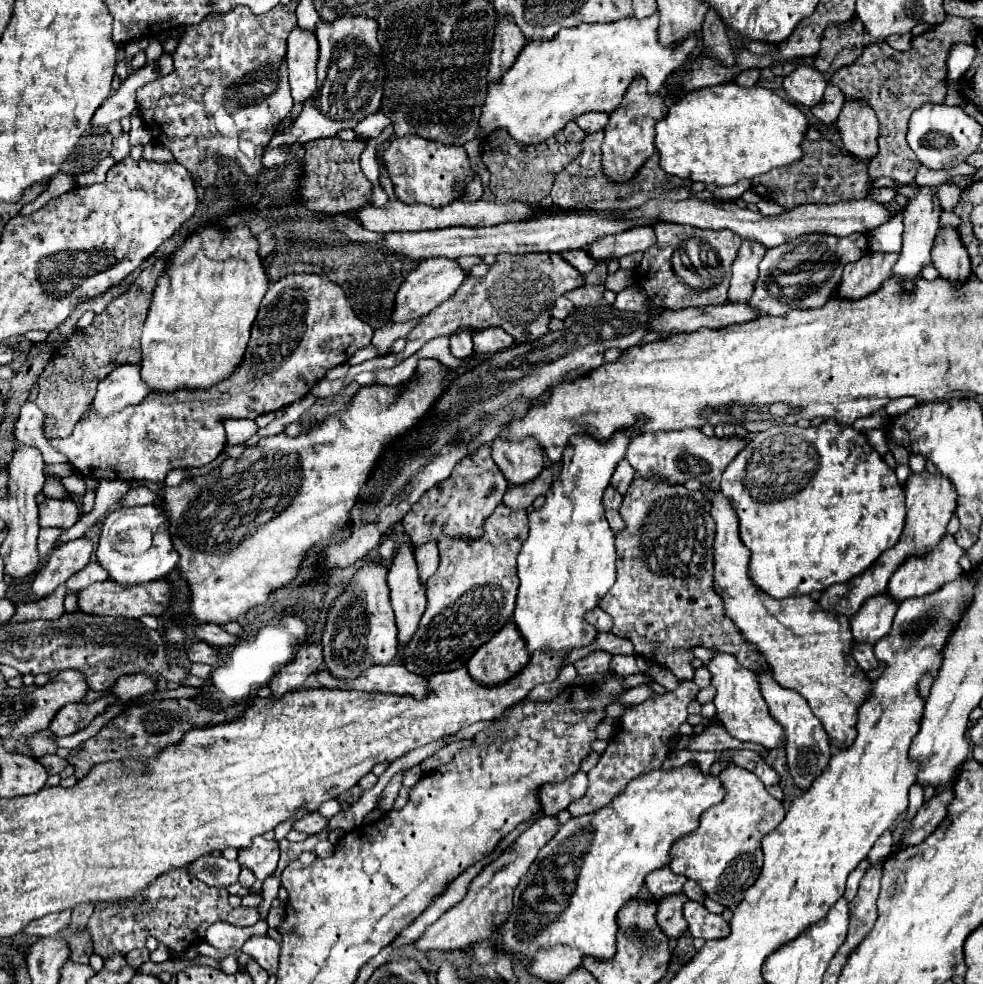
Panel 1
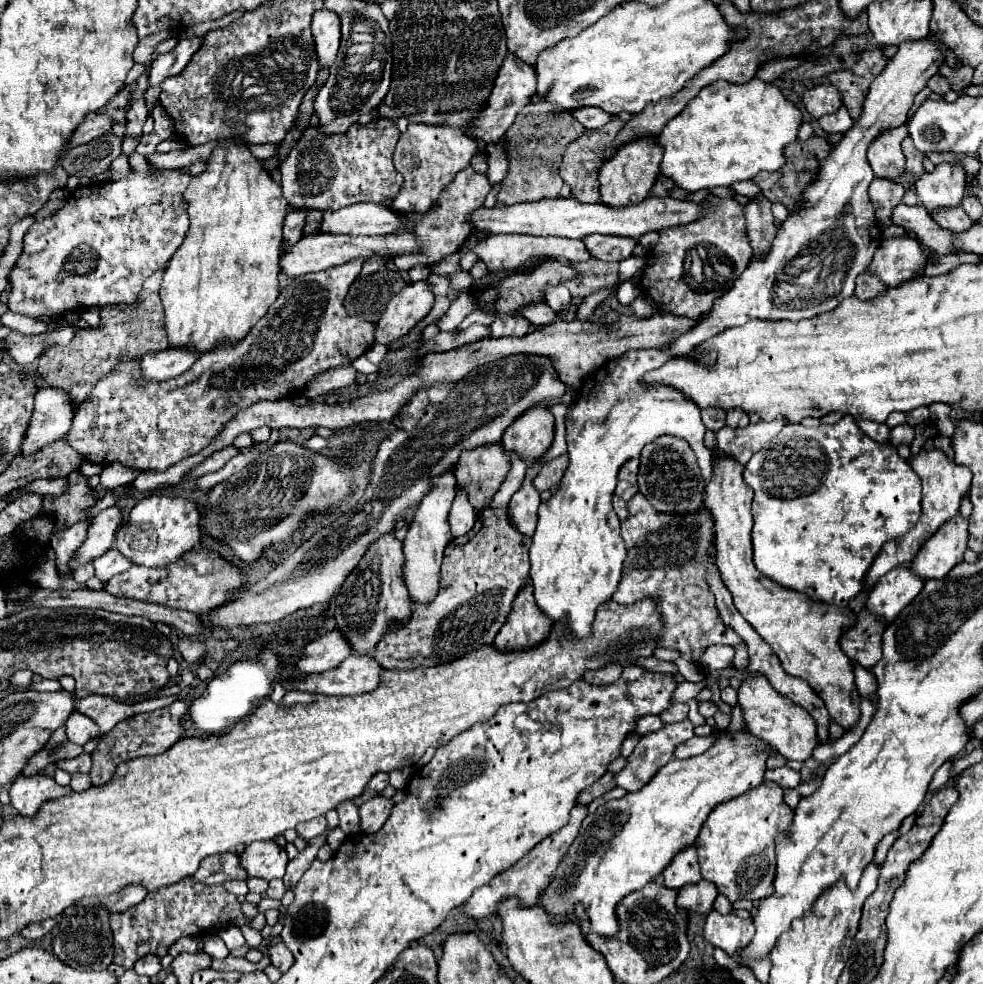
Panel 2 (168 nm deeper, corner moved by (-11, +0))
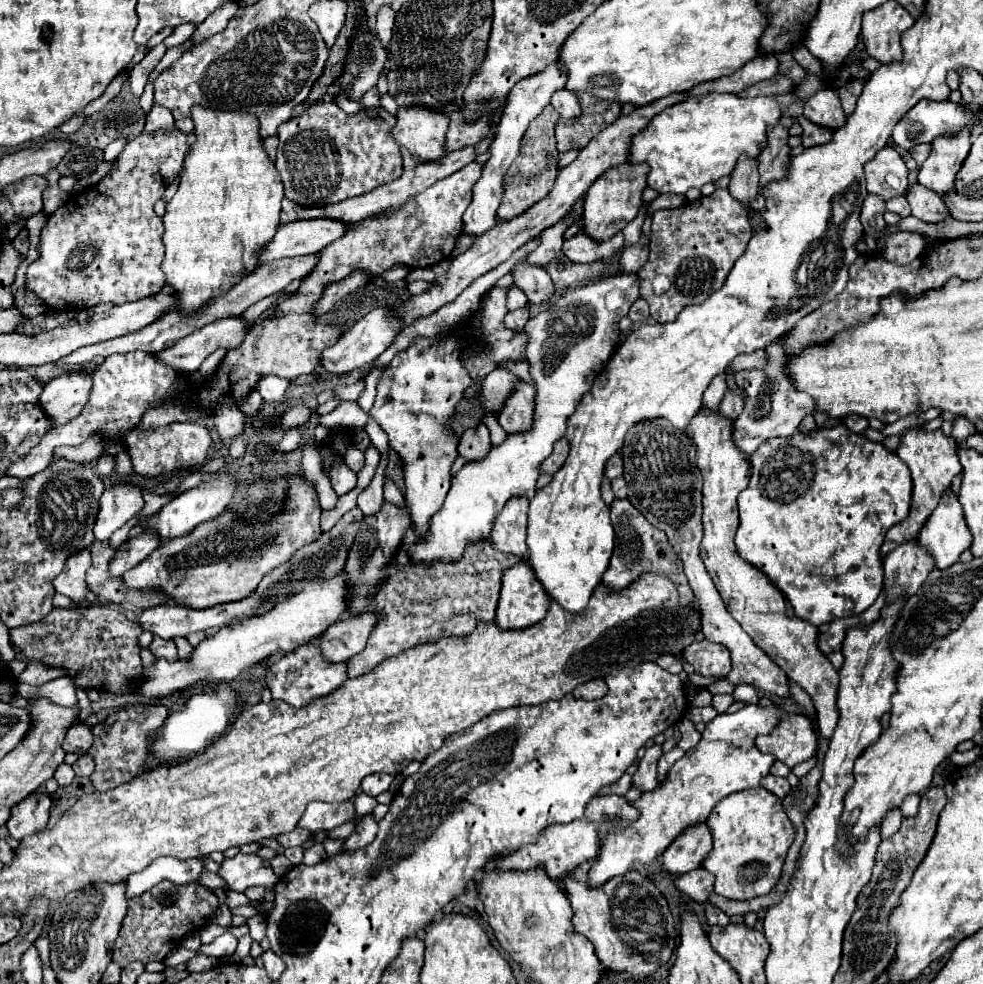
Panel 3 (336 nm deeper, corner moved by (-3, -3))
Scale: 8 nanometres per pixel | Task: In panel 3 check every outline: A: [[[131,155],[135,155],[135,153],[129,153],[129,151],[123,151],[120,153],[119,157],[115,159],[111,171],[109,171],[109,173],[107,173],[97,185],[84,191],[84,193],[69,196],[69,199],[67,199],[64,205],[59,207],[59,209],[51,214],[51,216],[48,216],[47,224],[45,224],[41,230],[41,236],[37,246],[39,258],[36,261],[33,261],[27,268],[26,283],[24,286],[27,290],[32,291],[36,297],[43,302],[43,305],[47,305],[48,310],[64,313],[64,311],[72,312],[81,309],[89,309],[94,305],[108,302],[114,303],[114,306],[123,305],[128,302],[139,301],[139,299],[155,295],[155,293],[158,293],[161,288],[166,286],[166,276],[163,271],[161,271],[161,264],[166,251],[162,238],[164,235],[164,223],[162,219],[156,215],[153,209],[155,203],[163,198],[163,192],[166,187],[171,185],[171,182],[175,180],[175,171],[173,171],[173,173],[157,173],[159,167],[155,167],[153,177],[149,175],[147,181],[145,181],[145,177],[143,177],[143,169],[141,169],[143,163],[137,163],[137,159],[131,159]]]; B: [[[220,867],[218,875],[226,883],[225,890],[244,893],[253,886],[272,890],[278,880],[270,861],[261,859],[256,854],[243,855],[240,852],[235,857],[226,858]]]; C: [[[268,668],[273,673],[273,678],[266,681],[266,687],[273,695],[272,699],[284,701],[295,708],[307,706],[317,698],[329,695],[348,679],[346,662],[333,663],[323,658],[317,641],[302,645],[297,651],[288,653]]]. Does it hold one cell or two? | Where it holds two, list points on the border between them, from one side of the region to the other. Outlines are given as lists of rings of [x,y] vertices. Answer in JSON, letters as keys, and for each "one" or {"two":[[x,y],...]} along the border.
{"A":"one","B":"one","C":"one"}

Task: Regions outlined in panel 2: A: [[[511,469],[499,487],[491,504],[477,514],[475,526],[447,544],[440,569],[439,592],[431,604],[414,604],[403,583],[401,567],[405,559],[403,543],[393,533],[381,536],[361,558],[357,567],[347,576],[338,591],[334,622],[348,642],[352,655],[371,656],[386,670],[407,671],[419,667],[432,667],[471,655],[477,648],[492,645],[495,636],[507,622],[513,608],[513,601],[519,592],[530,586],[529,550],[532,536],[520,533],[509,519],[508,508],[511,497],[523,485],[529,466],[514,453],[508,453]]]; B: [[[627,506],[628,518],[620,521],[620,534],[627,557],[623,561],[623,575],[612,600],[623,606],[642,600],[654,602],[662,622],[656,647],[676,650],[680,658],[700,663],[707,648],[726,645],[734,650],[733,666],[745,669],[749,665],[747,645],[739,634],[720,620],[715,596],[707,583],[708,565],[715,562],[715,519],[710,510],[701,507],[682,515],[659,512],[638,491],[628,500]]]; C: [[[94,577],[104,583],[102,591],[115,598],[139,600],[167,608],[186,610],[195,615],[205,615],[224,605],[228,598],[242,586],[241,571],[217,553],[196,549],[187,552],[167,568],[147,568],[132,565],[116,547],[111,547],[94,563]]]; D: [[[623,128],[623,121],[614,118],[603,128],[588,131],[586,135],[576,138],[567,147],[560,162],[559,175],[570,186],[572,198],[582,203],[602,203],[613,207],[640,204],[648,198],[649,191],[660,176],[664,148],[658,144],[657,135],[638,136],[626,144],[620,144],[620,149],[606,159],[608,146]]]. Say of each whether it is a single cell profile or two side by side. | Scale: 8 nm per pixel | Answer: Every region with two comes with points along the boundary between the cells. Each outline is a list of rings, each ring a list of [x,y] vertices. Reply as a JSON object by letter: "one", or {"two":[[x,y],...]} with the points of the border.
{"A":{"two":[[412,603],[411,615],[407,622],[398,629],[391,629],[376,644],[371,656]]},"B":"one","C":{"two":[[132,565],[118,573],[104,583]]},"D":{"two":[[606,159],[597,173],[601,202]]}}

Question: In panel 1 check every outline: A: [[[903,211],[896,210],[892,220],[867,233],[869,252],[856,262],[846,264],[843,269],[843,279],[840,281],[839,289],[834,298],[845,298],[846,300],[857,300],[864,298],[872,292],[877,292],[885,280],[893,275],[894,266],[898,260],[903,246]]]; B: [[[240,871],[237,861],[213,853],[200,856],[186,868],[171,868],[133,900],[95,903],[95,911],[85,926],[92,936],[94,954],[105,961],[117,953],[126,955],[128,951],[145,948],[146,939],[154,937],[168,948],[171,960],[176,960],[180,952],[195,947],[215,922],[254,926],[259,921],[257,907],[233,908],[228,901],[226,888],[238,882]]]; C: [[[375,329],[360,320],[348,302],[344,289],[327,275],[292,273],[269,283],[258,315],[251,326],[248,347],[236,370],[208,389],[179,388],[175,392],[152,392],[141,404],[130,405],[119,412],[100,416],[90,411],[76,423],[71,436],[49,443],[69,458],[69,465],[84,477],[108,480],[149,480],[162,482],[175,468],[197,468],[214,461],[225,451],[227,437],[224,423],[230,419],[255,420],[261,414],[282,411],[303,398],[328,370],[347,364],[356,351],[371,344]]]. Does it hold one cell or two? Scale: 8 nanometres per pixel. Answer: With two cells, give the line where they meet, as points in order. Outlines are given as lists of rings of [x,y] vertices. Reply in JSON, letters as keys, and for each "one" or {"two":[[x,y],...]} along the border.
{"A":{"two":[[869,251],[884,252],[898,253]]},"B":{"two":[[186,868],[191,875],[209,886],[223,886],[225,888]]},"C":"one"}

